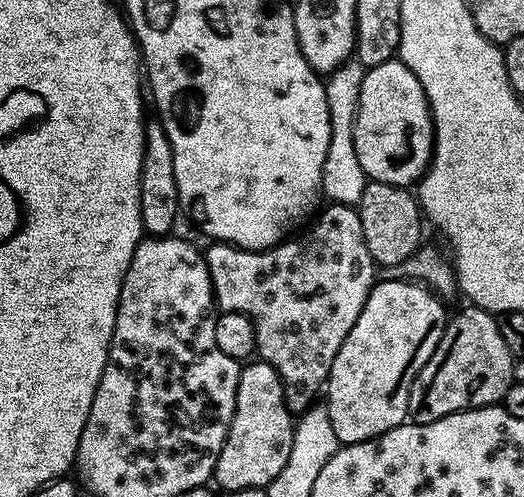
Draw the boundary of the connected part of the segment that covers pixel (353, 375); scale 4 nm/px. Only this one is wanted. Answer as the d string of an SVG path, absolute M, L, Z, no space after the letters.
M397 278L398 280L382 280L379 279L374 287L370 289L368 298L364 302L364 310L360 310L360 318L356 318L356 326L352 326L352 330L348 330L348 338L344 338L344 346L340 346L340 354L336 354L336 358L332 362L332 370L330 377L326 379L324 385L324 401L330 415L332 427L336 432L336 438L339 445L359 444L365 440L377 440L379 436L383 436L388 430L398 427L408 416L408 398L410 397L410 387L414 379L418 377L418 371L428 362L428 358L432 358L432 354L436 350L436 346L440 342L440 338L444 334L448 323L448 311L438 293L431 292L425 284L415 282L405 278Z

